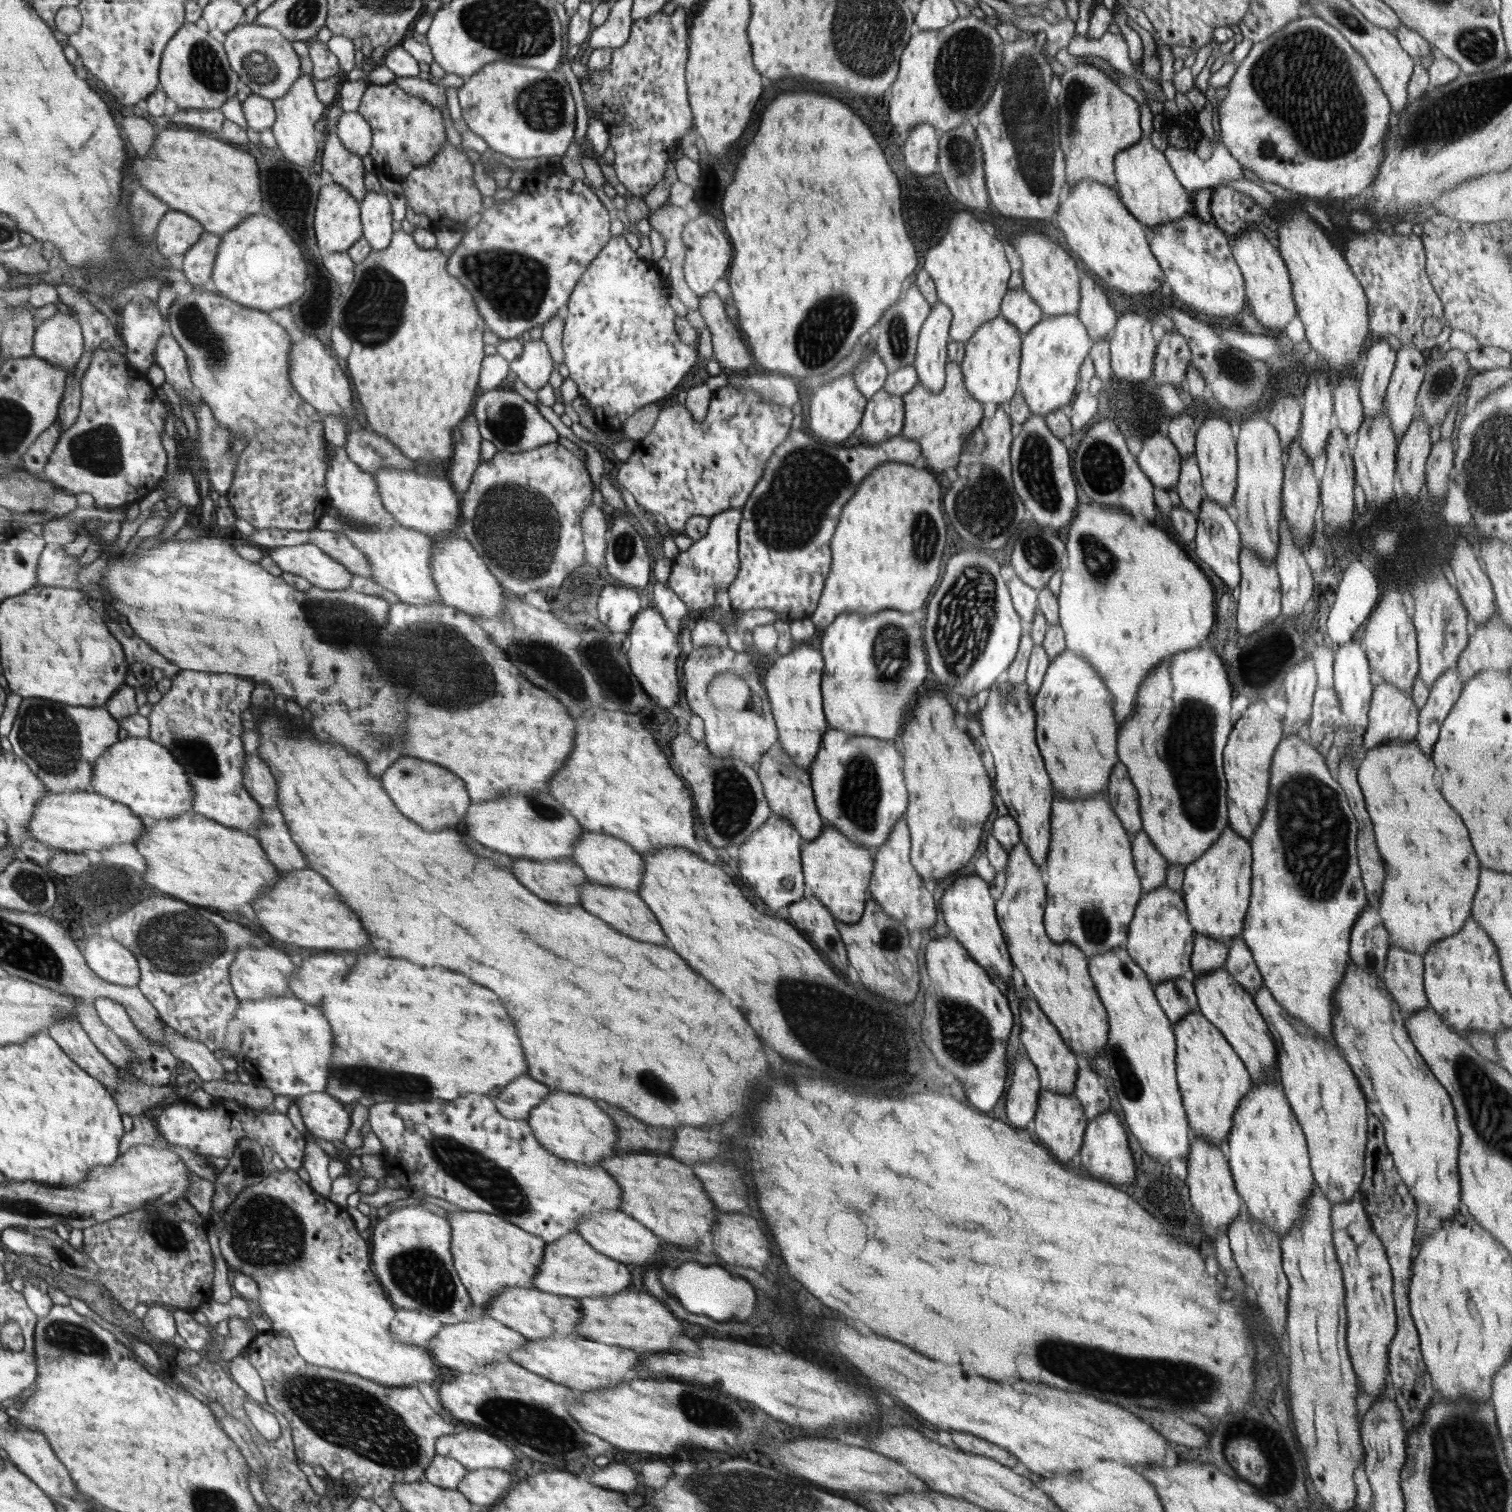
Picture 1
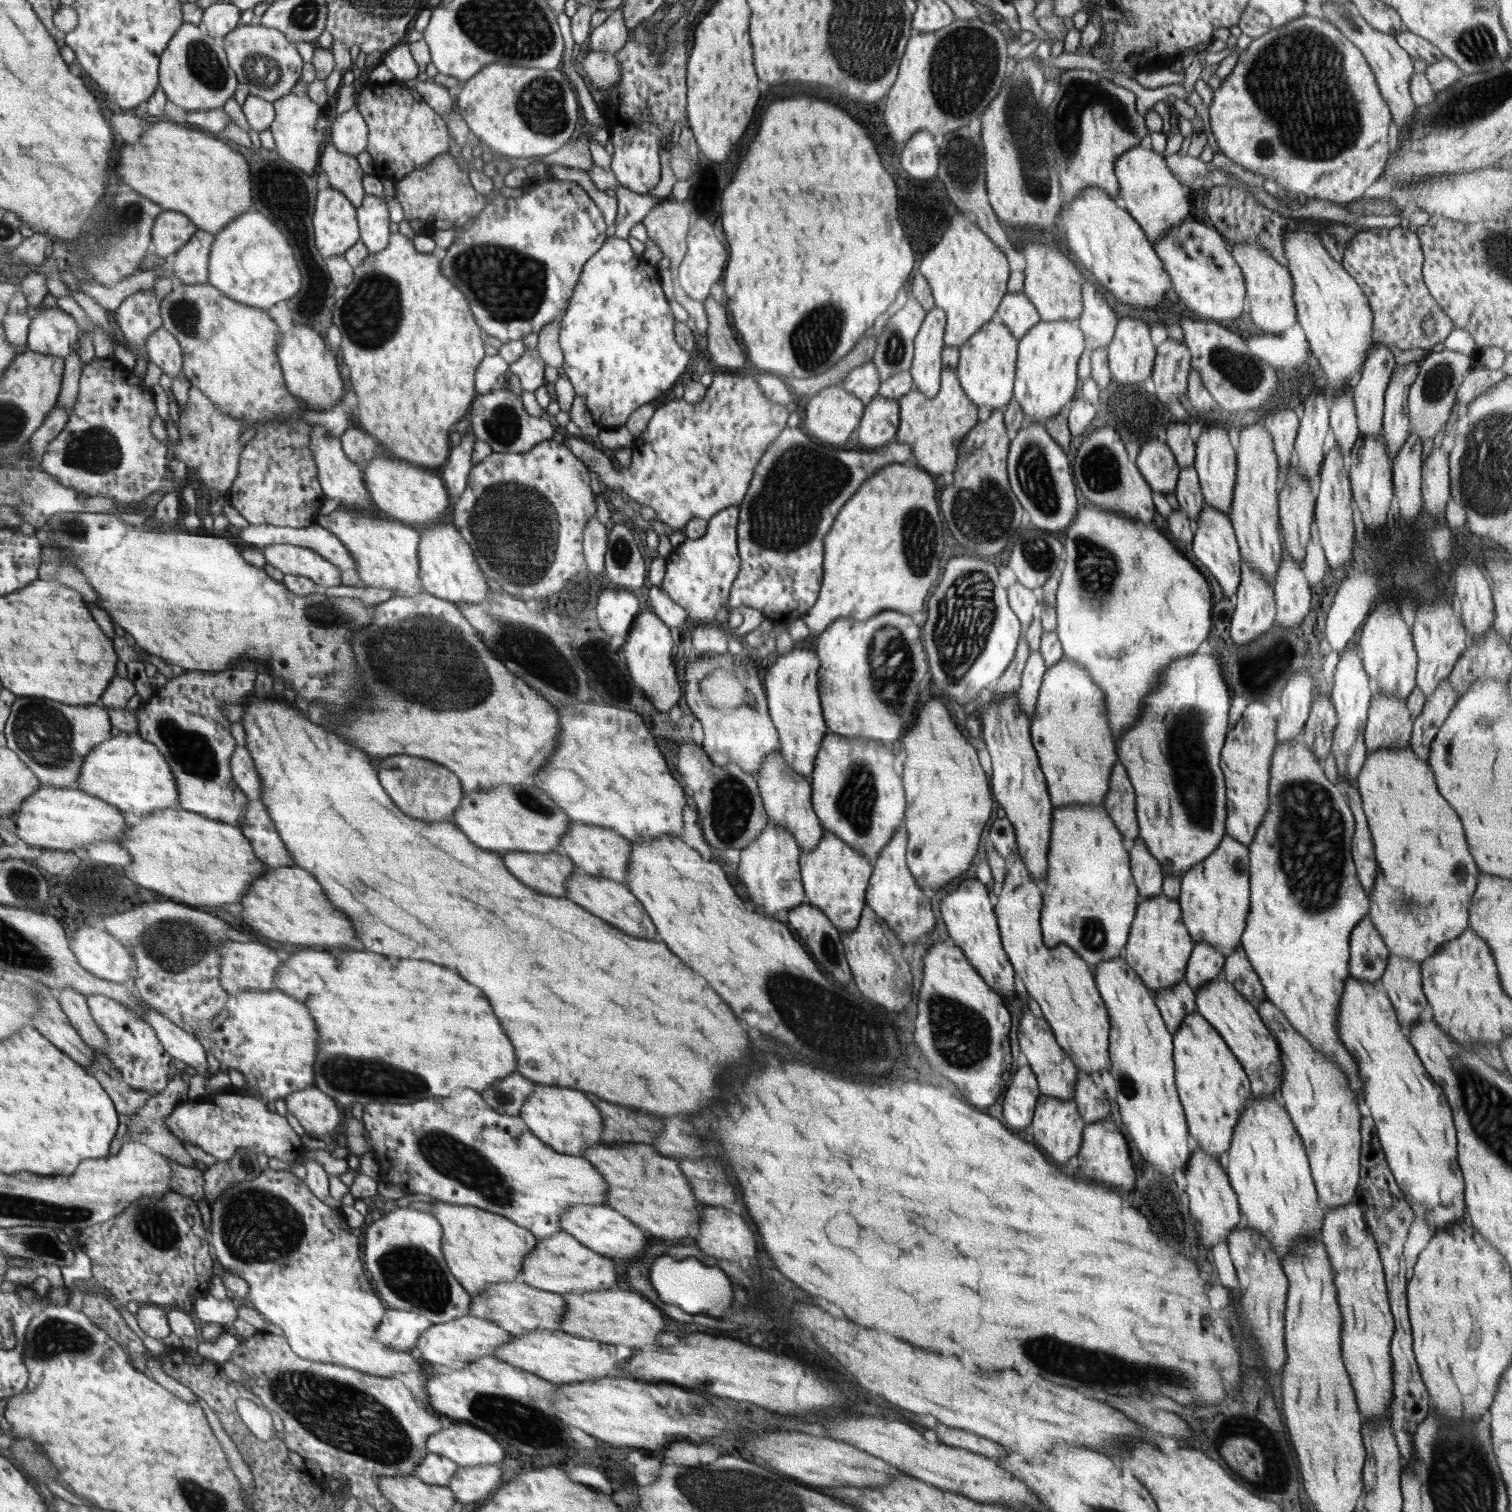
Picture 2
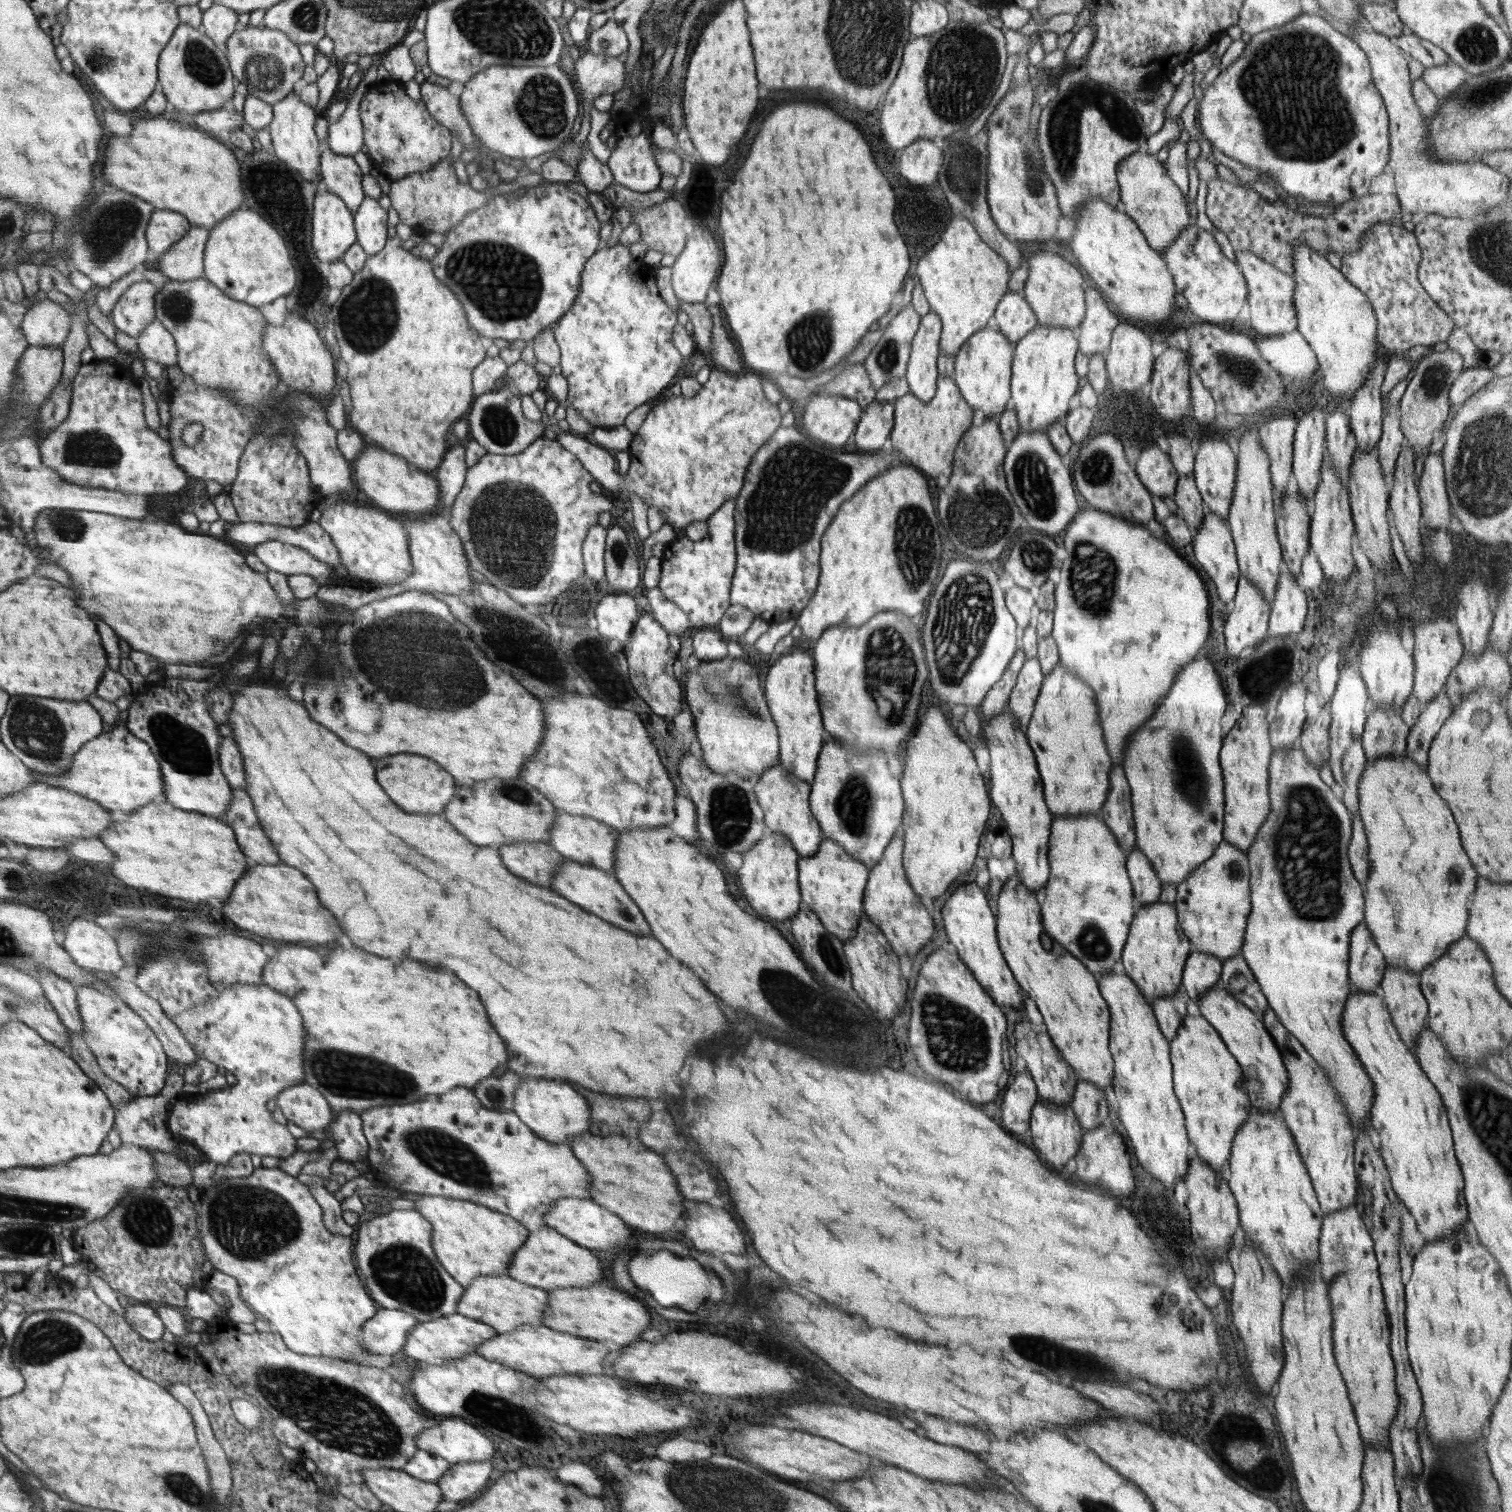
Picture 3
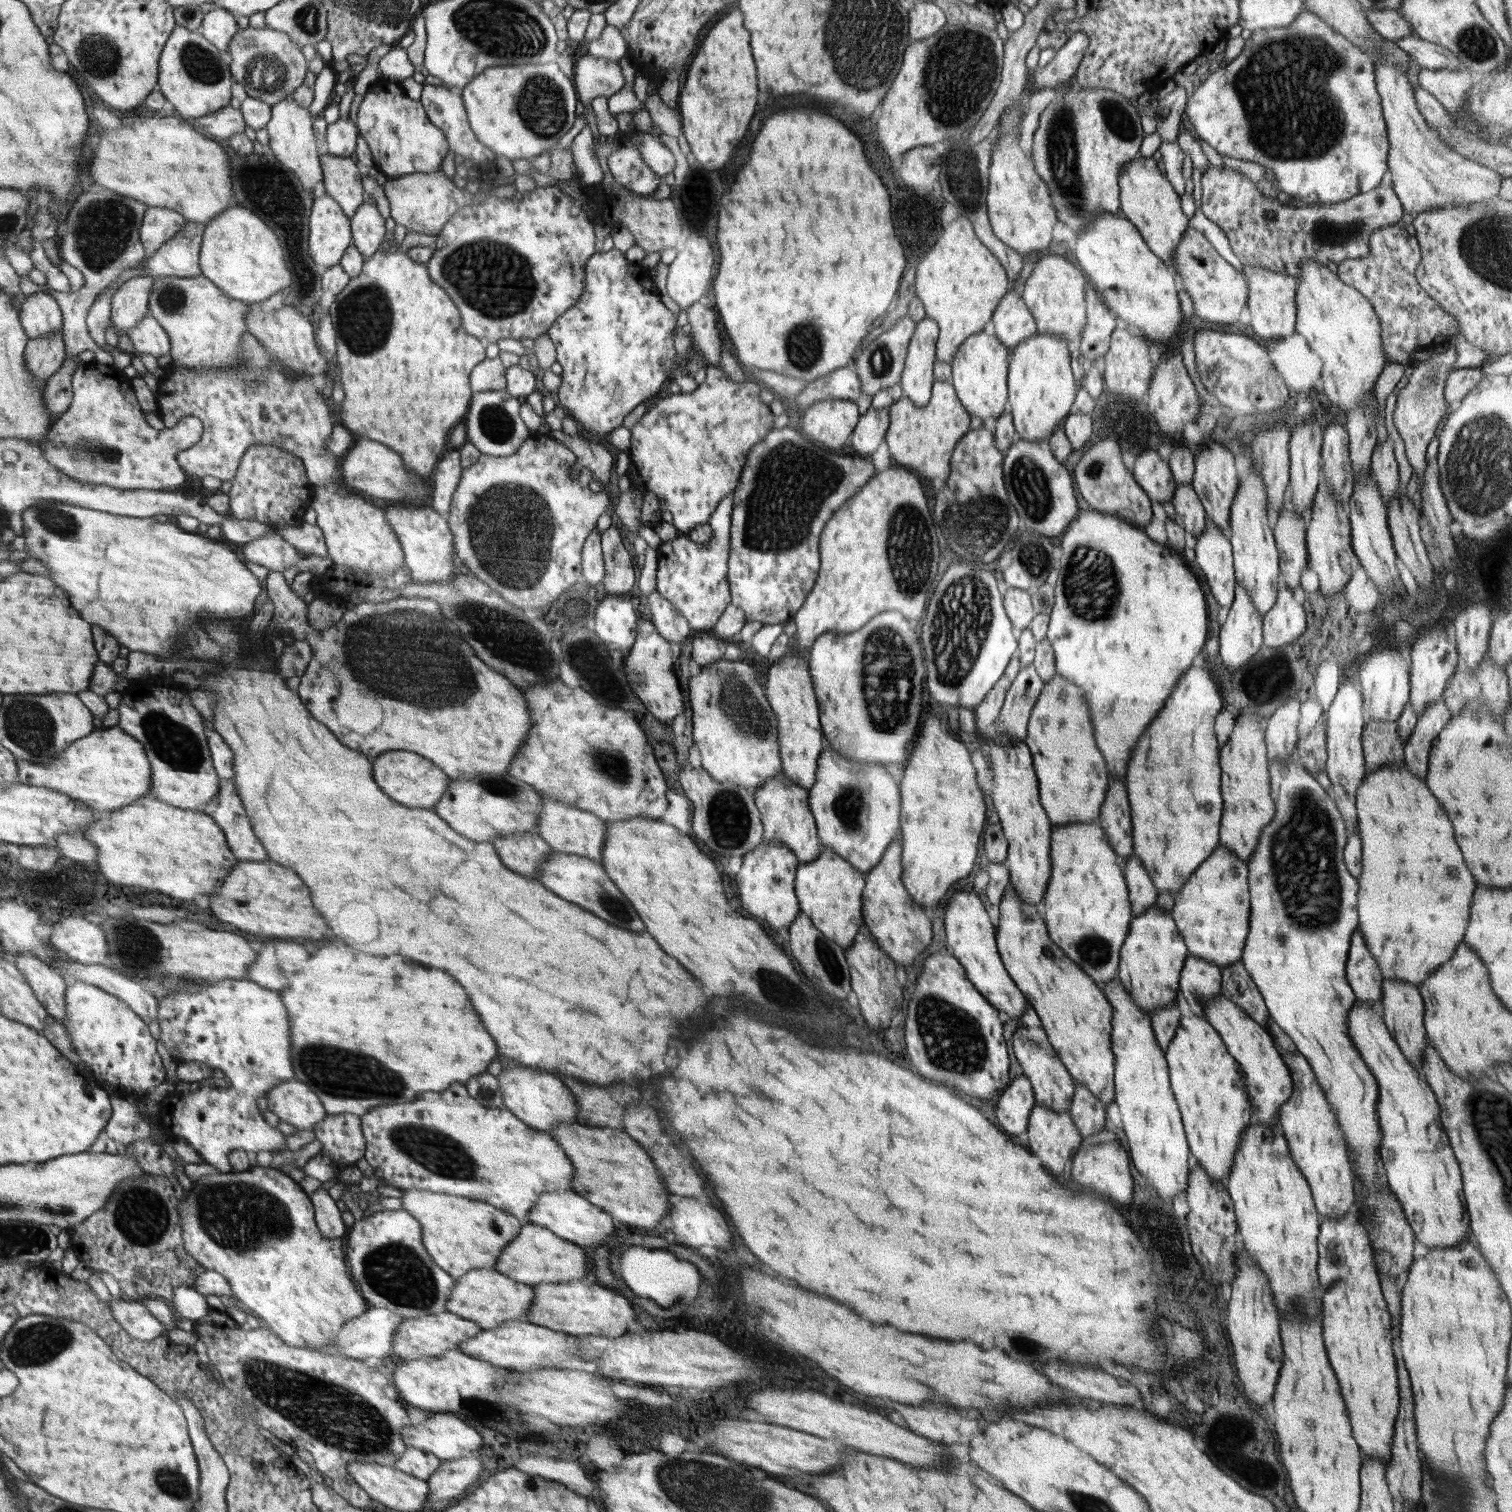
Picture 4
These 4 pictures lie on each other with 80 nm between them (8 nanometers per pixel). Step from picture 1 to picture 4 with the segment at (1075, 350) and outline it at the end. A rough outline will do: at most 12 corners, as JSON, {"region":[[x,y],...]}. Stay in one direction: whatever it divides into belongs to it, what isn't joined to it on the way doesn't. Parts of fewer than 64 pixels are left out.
{"region":[[1037,332],[1012,349],[1018,438],[1049,439],[1074,410],[1073,345]]}

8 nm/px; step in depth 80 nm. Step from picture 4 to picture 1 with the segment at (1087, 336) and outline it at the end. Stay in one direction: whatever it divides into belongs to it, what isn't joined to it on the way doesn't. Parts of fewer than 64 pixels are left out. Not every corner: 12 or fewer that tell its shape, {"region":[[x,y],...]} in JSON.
{"region":[[1083,274],[1078,315],[1094,343],[1109,340],[1117,312]]}

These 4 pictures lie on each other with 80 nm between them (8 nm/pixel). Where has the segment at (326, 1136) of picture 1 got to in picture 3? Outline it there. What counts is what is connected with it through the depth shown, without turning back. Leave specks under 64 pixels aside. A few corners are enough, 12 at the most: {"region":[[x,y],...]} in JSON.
{"region":[[306,1082],[285,1088],[276,1104],[308,1134],[336,1118],[329,1099]]}

